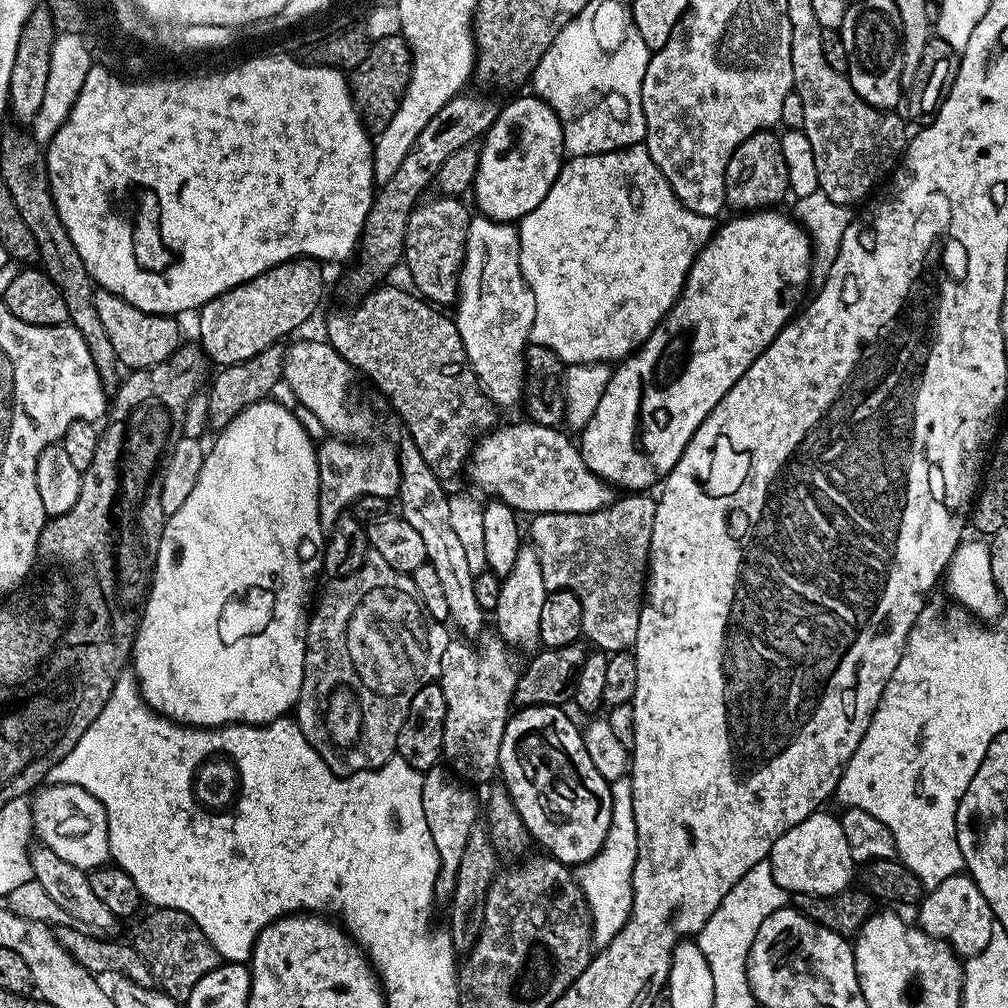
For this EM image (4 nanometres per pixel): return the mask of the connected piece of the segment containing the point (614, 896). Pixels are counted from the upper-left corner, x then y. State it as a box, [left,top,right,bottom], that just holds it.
[575,777,638,946]

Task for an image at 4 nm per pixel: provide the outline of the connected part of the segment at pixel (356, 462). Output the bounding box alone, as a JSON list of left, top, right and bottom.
[316,438,400,534]

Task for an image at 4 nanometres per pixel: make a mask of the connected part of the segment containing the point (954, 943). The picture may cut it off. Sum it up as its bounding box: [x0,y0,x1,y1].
[917,872,995,958]

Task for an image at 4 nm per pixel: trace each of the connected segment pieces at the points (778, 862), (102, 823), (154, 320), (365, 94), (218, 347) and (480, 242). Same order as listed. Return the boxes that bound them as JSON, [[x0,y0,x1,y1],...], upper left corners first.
[[770,810,854,896],[30,784,111,872],[93,287,181,370],[351,35,412,134],[198,258,324,366],[454,215,535,409]]

